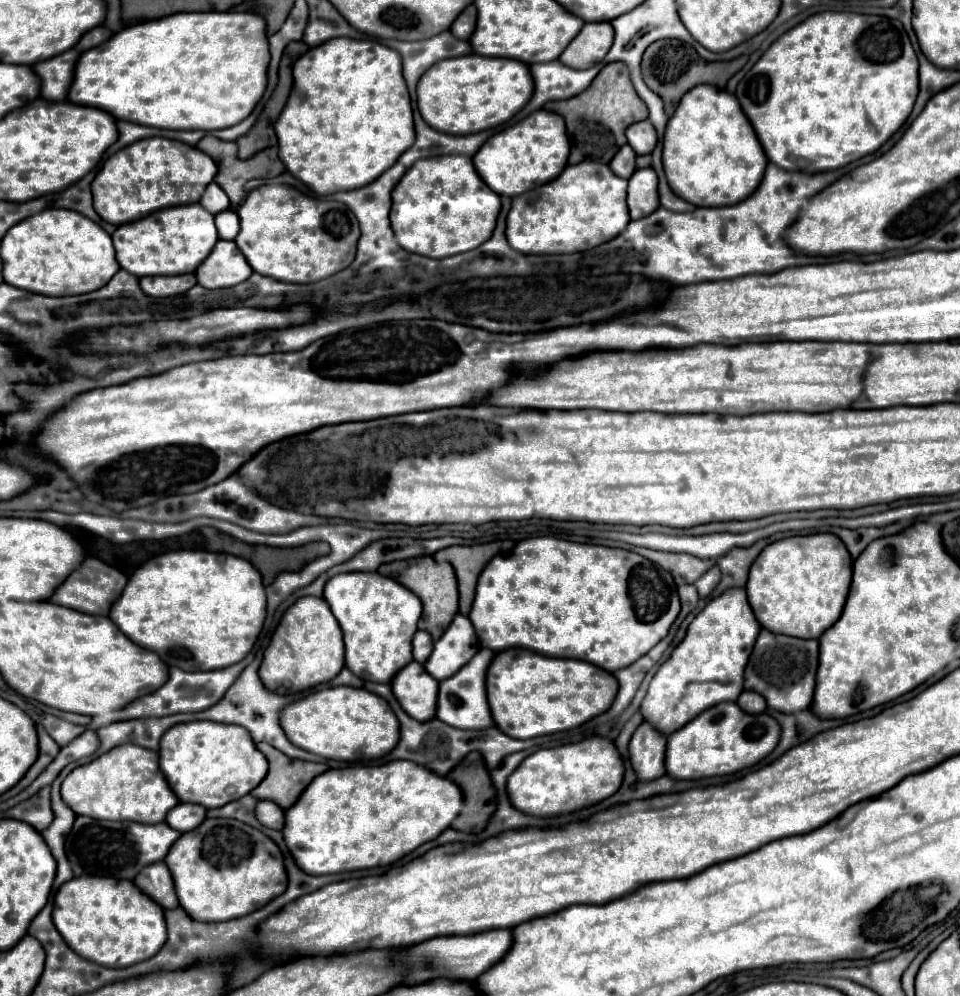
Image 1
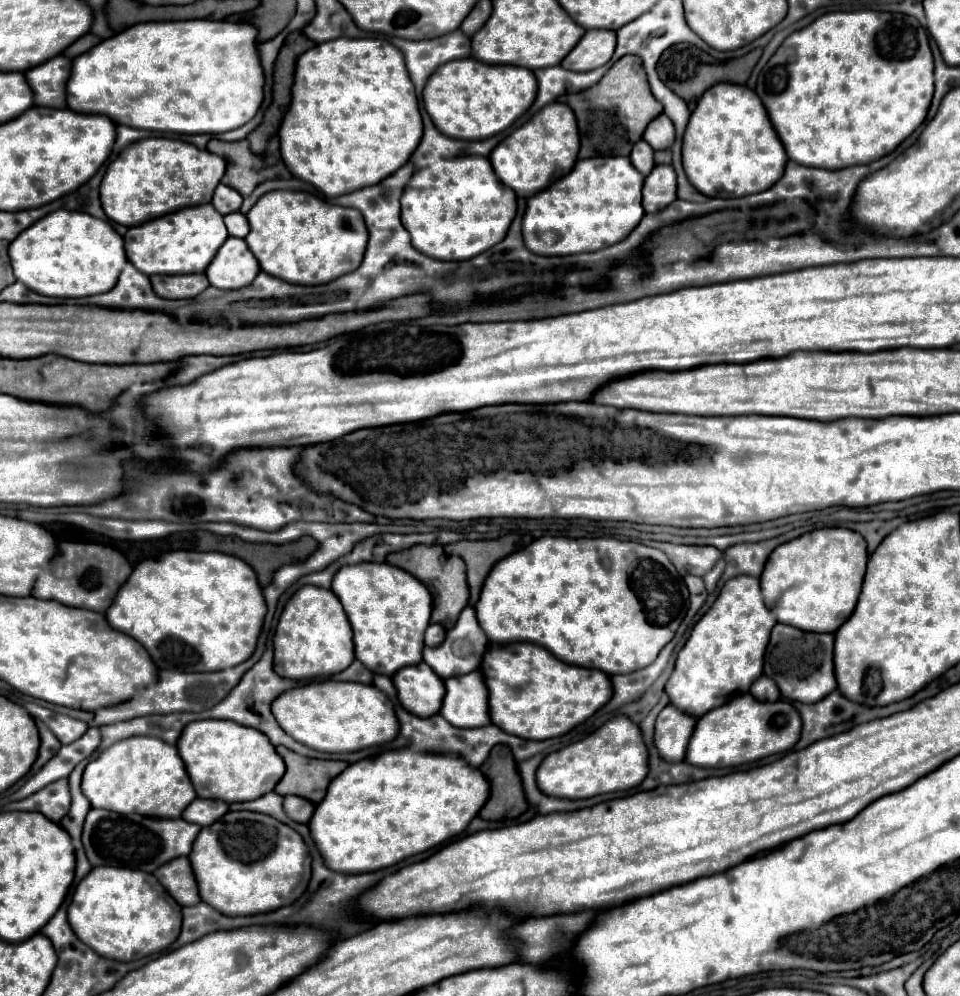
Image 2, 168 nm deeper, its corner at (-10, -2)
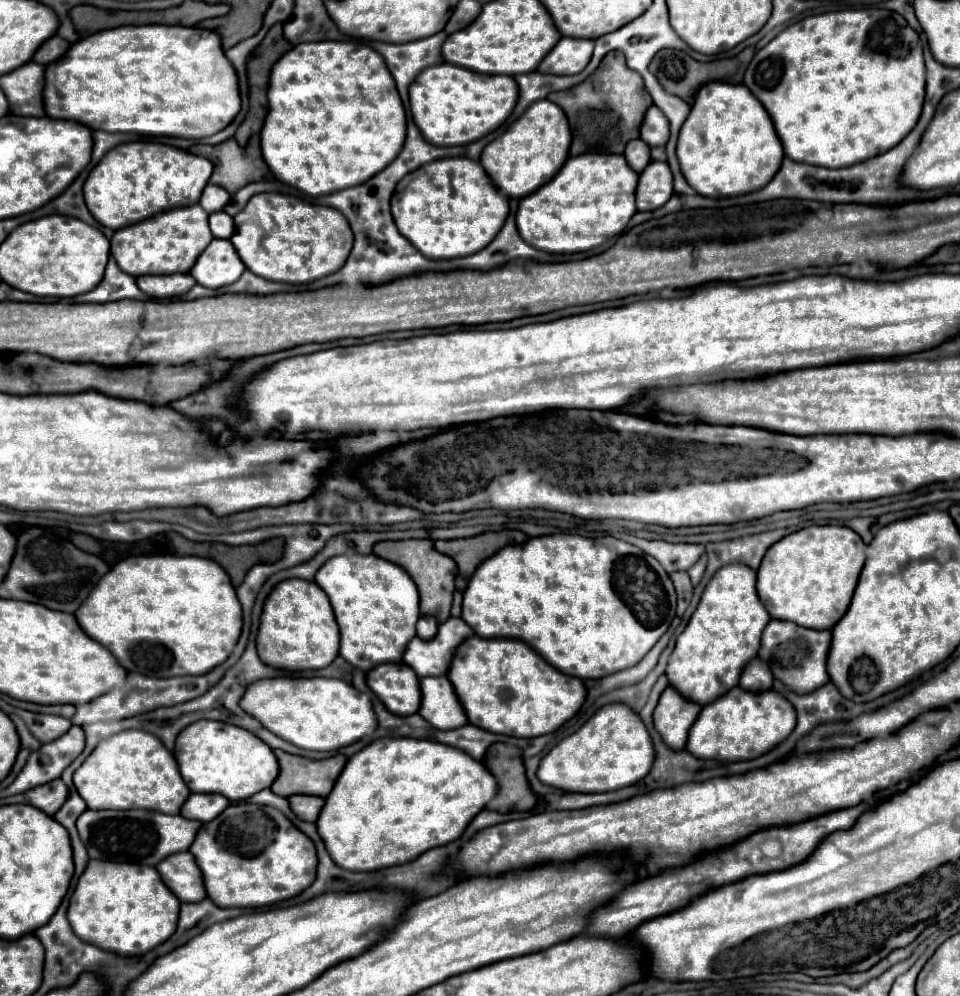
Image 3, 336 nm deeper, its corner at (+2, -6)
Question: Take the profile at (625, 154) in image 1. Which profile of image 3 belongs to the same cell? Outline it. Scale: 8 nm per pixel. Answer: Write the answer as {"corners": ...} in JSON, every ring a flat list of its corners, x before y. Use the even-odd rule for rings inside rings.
{"corners":[[634,139,630,141,630,145,626,145,626,151,624,151,624,157,628,161,628,165,640,173,648,163,650,163,650,147,640,141,640,139]]}

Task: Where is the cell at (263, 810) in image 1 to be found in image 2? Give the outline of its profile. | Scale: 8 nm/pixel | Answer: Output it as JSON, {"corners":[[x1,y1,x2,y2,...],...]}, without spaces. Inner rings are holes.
{"corners":[[288,795,284,799,284,811,290,819,298,821,298,823,308,823,312,813,314,813,316,805,304,797,298,797,298,795]]}

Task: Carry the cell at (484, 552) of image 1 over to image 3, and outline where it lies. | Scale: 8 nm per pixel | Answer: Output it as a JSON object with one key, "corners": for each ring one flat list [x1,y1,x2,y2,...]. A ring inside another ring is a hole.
{"corners":[[514,531,500,533,482,533,468,539,452,539,452,541,434,541,434,547,440,553,452,557,460,569,456,577,456,589,464,591,468,579,474,575,478,565,498,553,502,547,514,543]]}

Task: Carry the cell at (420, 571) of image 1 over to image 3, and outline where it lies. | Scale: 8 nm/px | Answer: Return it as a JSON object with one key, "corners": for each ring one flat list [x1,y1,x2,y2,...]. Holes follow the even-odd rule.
{"corners":[[410,539,410,541,382,541,374,545,374,555,400,565,406,569,406,573,412,577,412,581,418,587,420,579,420,613,434,617,438,623,446,621,450,617,452,607,452,593,454,593,454,579,458,573,456,563,434,549,430,539]]}

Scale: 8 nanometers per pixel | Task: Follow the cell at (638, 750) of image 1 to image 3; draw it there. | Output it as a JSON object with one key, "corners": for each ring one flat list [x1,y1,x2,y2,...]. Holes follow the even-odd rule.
{"corners":[[668,687,660,695,660,701,654,709,654,729,670,749,680,751,686,745,688,729,692,727,698,713,700,705,692,705]]}

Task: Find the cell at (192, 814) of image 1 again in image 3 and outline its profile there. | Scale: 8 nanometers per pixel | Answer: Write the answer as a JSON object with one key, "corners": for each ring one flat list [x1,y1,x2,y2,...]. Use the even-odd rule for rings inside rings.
{"corners":[[194,793,180,809,182,817,218,817,228,807,228,799,222,795]]}

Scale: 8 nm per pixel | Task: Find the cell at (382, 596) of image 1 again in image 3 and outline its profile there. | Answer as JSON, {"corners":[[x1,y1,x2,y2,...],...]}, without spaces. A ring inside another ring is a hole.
{"corners":[[338,555,328,559,314,579,320,589,328,595,338,627,340,627,340,657,344,657,352,667,368,673,382,663,400,663,406,645,416,635,416,621,420,619,418,591,410,575,398,565,384,561,376,555]]}

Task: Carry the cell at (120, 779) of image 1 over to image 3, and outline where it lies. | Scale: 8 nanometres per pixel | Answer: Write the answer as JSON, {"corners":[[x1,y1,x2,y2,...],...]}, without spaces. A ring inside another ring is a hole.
{"corners":[[120,731,90,753,76,769,74,785,88,809,154,809,158,813,180,813,190,791,180,777,174,755,162,741,146,731]]}

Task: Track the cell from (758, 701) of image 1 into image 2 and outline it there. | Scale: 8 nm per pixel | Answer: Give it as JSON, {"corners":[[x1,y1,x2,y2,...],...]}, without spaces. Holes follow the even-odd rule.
{"corners":[[760,675,754,685,750,687,750,693,758,699,758,701,778,701,780,699,780,689,778,685,766,677,766,675]]}

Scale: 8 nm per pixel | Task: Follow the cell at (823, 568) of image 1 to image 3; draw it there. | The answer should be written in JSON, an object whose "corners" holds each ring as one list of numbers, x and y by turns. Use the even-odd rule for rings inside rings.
{"corners":[[814,525,782,537,766,551,756,571,760,603,772,619,792,621,808,629,832,629,850,605,866,559,864,549,862,539,852,529,840,525]]}

